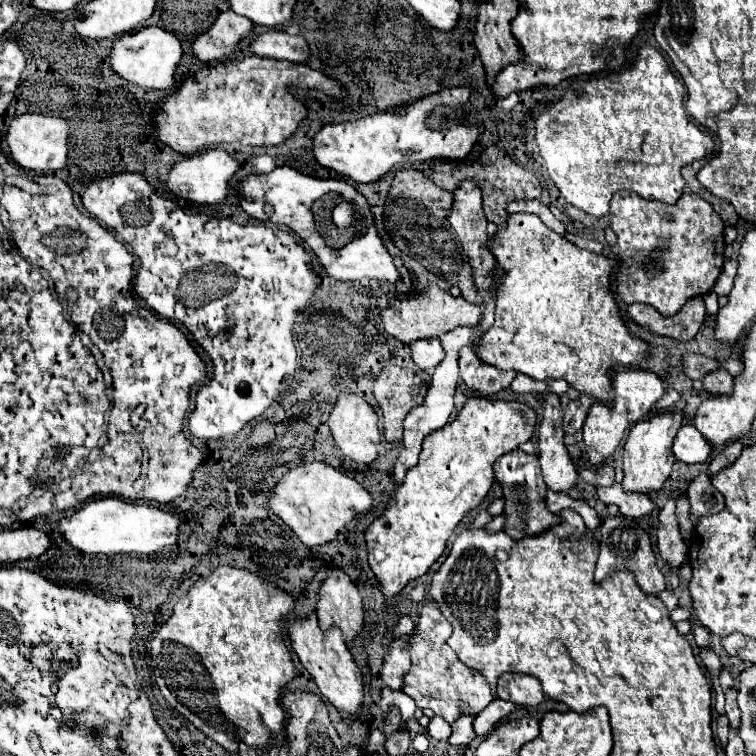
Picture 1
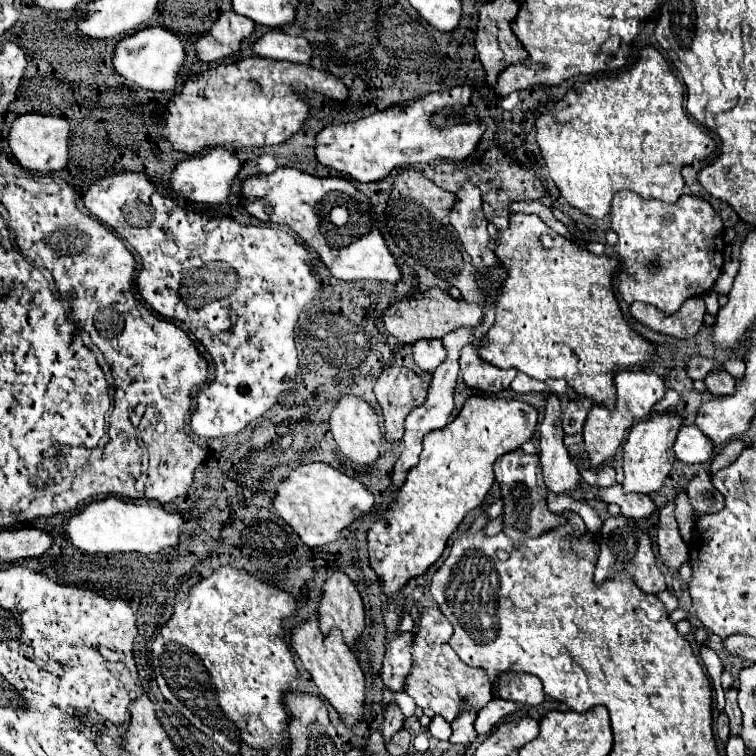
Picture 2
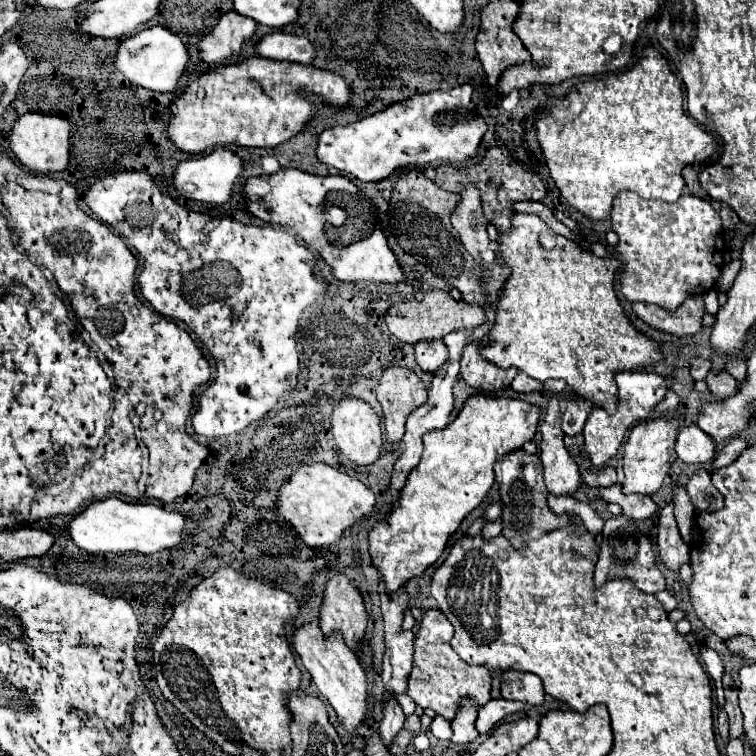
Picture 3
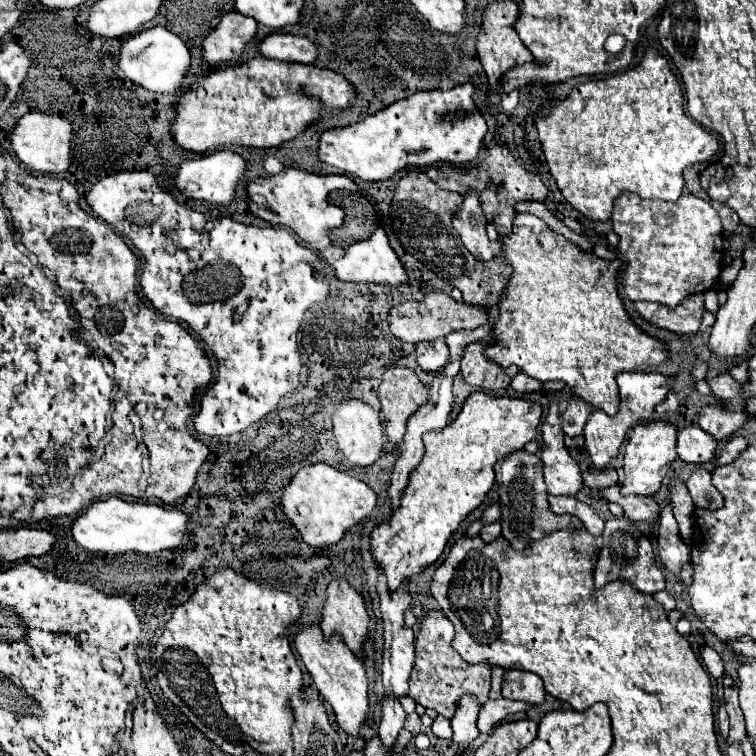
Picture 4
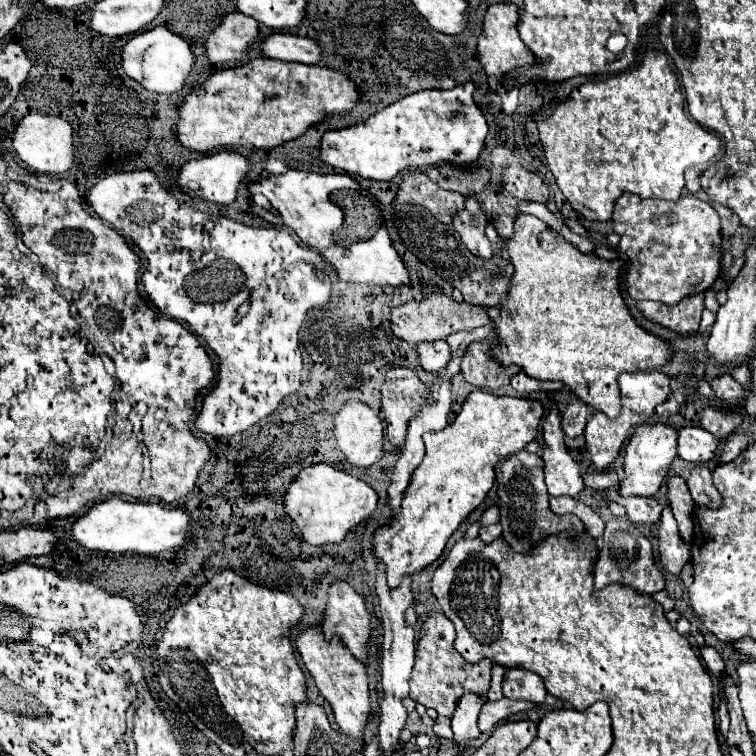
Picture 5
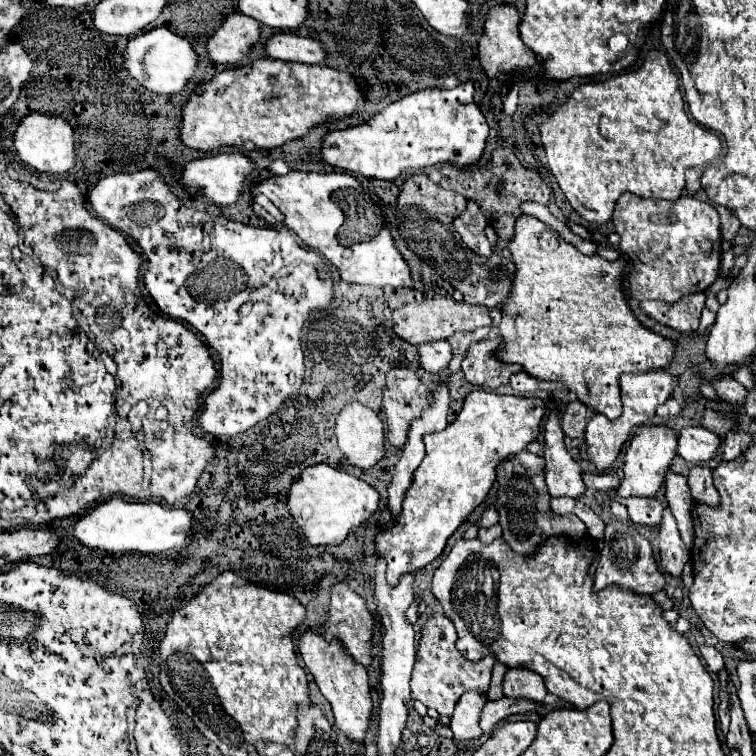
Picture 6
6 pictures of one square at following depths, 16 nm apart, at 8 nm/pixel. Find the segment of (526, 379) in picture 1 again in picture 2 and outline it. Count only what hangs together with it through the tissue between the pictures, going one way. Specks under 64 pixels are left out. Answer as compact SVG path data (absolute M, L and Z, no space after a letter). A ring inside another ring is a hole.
M518 372L518 376L512 380L510 388L518 394L524 394L524 392L552 392L552 382L538 382L538 380L532 380L530 376L524 376L522 372Z

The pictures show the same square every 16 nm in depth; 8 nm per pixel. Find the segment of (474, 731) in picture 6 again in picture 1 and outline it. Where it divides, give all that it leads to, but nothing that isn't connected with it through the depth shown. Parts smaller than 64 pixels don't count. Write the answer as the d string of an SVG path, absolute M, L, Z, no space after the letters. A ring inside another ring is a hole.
M462 716L460 720L456 720L452 724L452 734L450 734L448 742L452 746L466 746L466 744L470 744L476 738L474 728L472 728L472 722L474 722L472 716Z

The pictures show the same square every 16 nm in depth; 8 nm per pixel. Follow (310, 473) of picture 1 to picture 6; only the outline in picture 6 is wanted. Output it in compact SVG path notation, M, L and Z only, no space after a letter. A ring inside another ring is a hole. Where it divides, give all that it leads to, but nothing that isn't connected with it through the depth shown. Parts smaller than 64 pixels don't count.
M314 464L300 472L300 478L292 482L286 494L286 508L294 522L300 526L304 538L312 546L340 544L350 532L364 524L378 508L378 492L360 478L336 470L328 464Z

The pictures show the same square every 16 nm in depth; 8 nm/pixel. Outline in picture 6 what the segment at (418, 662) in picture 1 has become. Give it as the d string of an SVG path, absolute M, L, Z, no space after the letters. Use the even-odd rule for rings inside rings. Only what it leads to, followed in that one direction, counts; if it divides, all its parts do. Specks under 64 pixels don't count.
M432 614L422 626L422 638L416 650L416 664L410 680L412 700L422 702L426 708L434 708L440 716L452 716L460 696L468 690L488 692L490 688L490 672L494 660L478 660L470 662L456 652L456 628L444 614Z

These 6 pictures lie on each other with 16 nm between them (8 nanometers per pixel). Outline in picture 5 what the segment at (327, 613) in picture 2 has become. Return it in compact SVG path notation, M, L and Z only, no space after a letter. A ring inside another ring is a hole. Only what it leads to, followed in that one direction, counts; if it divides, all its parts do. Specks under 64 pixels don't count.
M336 580L328 588L322 632L326 638L340 636L356 660L368 660L370 614L364 606L364 598L350 588L346 580Z

